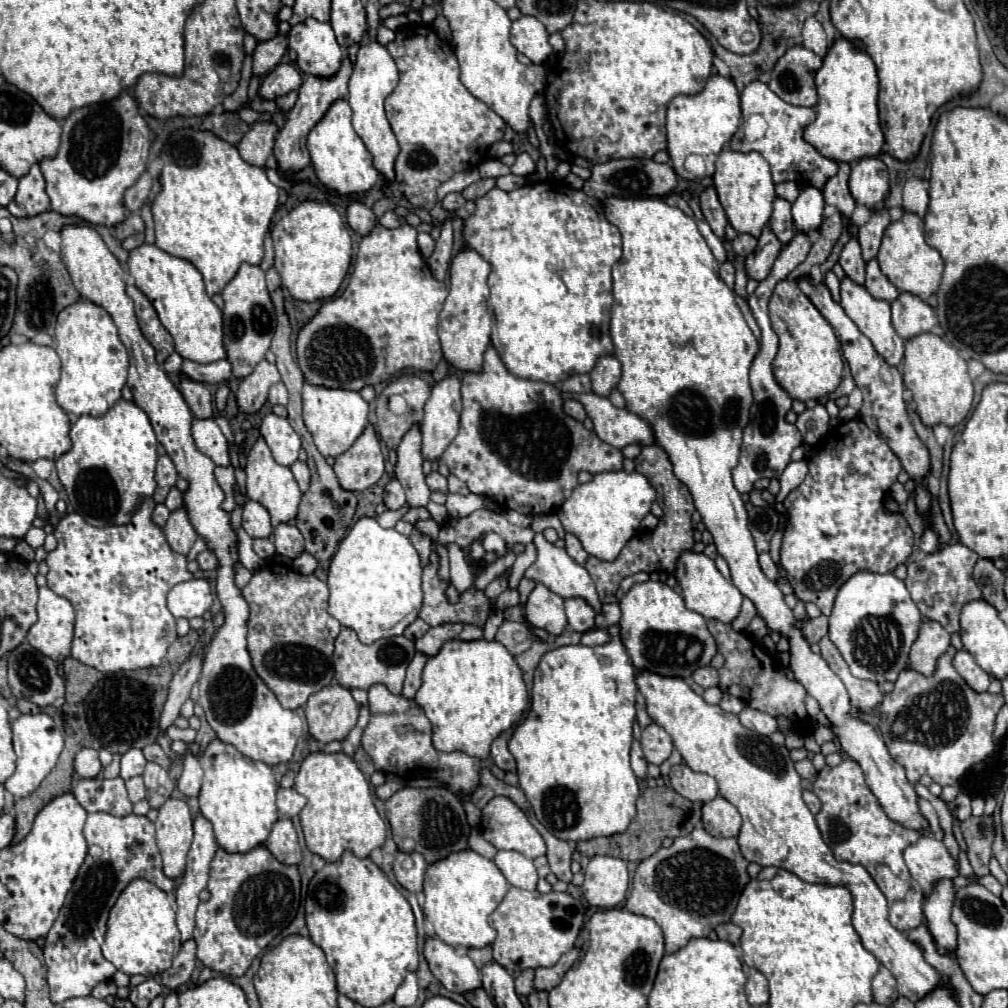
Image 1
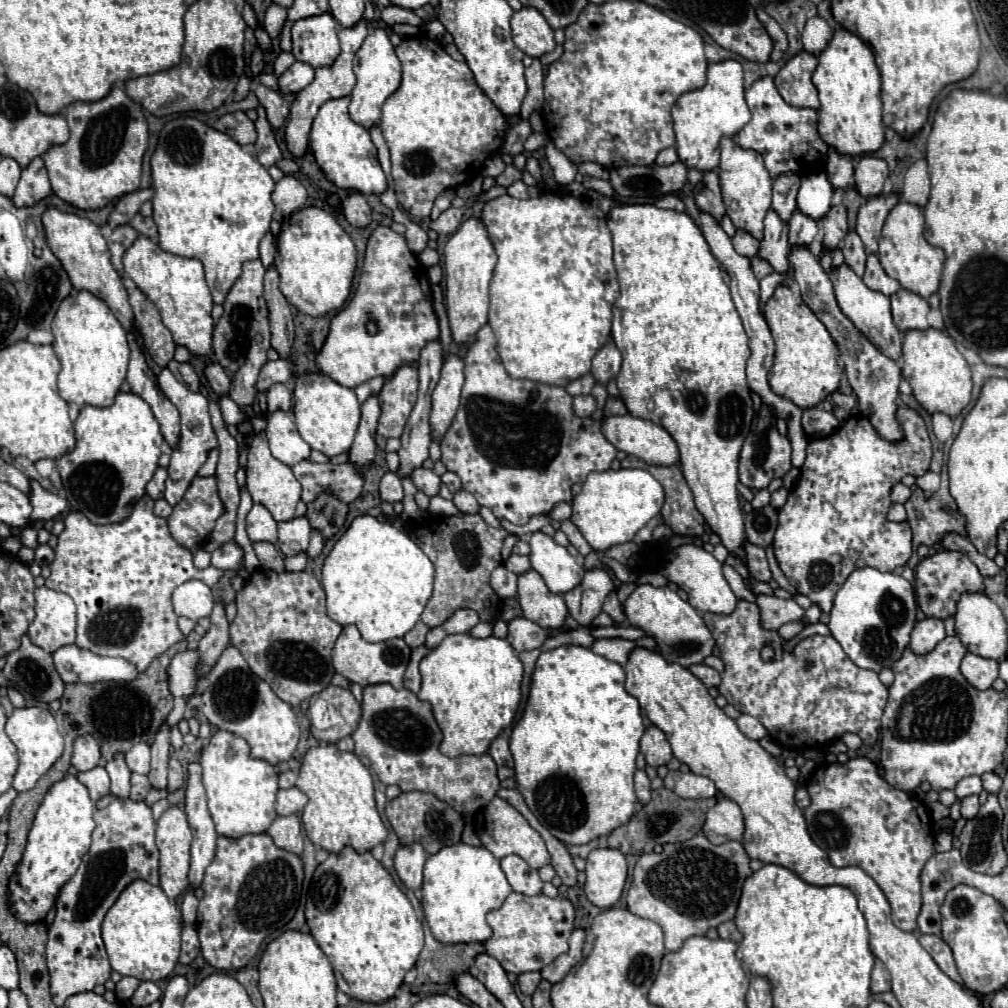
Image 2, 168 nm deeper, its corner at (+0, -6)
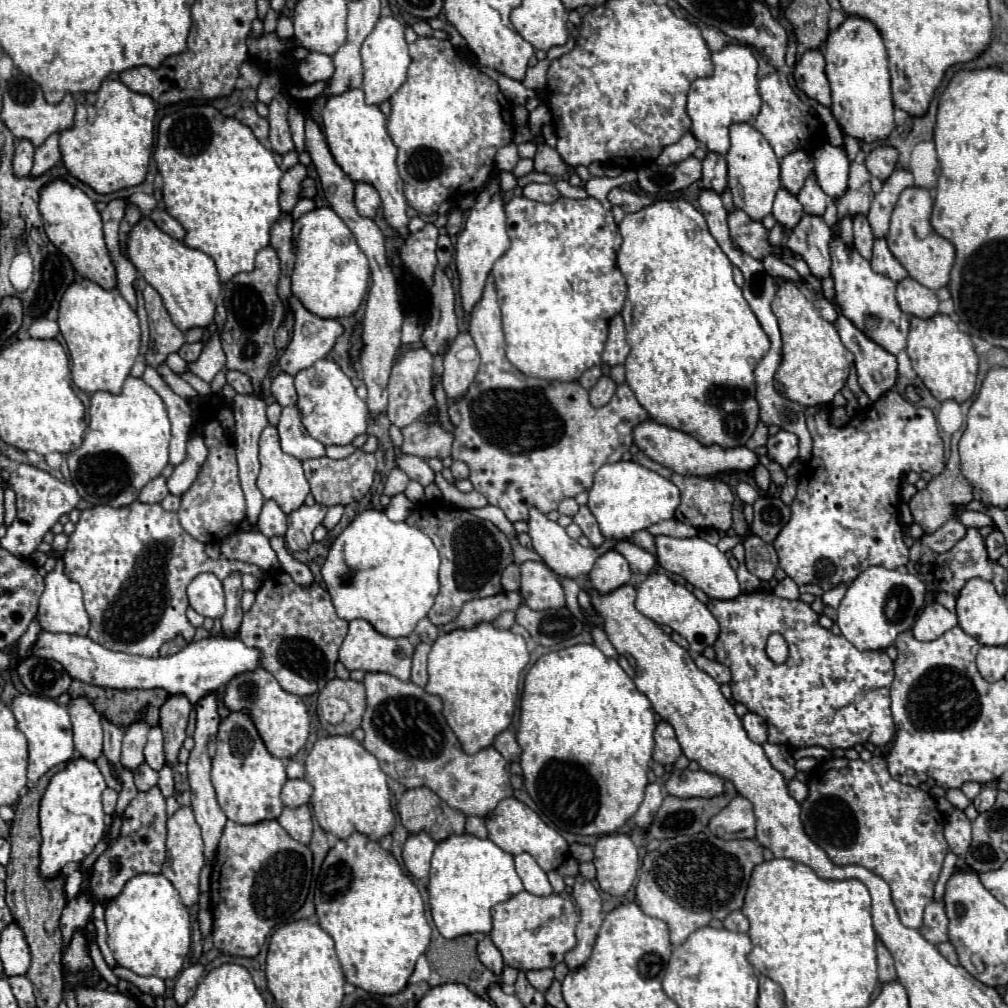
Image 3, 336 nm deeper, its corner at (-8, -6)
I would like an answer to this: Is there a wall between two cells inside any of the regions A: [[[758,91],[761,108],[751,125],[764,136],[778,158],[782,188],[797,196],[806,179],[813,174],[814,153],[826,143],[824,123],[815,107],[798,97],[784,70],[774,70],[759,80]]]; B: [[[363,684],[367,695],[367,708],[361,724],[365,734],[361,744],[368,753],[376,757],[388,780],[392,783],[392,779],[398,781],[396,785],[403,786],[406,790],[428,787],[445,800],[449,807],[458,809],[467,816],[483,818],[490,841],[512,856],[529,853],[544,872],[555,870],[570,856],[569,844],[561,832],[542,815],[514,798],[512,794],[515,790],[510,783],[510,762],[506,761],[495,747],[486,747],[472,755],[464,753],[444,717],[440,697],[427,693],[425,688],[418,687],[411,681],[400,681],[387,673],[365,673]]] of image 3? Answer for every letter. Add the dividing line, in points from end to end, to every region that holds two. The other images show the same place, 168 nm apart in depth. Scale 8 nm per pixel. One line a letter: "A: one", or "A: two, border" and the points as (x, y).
A: two, border (812, 156), (804, 150), (798, 149), (789, 152), (779, 162)
B: two, border (512, 796), (503, 798), (484, 818)

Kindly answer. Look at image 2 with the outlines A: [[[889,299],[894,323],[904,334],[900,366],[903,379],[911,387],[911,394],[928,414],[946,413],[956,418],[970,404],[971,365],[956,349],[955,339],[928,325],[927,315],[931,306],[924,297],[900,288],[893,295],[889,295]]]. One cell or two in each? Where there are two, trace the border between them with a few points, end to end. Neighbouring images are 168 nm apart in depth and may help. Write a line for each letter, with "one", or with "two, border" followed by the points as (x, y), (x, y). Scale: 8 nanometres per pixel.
A: two, border (930, 327), (914, 328), (903, 332)

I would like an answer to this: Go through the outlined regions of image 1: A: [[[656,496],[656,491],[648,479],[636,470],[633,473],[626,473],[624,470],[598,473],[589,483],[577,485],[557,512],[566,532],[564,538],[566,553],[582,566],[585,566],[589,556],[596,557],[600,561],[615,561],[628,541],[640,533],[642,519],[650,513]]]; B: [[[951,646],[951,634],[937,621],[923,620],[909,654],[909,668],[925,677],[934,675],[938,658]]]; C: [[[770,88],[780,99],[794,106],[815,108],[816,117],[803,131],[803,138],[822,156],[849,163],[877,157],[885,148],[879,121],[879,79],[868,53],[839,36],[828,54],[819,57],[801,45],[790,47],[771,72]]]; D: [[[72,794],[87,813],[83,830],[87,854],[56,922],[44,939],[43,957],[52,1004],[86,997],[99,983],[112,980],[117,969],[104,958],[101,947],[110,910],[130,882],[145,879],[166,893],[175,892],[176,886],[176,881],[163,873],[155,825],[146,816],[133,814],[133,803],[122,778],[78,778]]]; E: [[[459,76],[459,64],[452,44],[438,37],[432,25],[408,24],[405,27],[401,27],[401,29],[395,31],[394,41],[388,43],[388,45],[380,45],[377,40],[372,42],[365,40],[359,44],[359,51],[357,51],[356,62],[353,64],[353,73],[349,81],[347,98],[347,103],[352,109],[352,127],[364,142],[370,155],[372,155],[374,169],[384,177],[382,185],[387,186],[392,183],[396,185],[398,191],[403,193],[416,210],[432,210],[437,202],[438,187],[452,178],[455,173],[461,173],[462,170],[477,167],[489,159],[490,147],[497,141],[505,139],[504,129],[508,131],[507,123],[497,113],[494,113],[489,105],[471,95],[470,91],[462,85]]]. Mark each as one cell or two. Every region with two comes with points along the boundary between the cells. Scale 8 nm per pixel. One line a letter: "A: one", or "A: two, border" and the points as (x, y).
A: two, border (566, 533), (570, 532), (577, 538), (588, 556)
B: one
C: two, border (823, 57), (822, 63), (814, 75), (817, 94), (815, 107)
D: two, border (87, 814), (99, 811), (115, 816), (124, 816), (127, 813), (132, 814)
E: two, border (385, 45), (398, 72), (397, 84), (384, 100), (385, 117), (399, 145), (393, 182)

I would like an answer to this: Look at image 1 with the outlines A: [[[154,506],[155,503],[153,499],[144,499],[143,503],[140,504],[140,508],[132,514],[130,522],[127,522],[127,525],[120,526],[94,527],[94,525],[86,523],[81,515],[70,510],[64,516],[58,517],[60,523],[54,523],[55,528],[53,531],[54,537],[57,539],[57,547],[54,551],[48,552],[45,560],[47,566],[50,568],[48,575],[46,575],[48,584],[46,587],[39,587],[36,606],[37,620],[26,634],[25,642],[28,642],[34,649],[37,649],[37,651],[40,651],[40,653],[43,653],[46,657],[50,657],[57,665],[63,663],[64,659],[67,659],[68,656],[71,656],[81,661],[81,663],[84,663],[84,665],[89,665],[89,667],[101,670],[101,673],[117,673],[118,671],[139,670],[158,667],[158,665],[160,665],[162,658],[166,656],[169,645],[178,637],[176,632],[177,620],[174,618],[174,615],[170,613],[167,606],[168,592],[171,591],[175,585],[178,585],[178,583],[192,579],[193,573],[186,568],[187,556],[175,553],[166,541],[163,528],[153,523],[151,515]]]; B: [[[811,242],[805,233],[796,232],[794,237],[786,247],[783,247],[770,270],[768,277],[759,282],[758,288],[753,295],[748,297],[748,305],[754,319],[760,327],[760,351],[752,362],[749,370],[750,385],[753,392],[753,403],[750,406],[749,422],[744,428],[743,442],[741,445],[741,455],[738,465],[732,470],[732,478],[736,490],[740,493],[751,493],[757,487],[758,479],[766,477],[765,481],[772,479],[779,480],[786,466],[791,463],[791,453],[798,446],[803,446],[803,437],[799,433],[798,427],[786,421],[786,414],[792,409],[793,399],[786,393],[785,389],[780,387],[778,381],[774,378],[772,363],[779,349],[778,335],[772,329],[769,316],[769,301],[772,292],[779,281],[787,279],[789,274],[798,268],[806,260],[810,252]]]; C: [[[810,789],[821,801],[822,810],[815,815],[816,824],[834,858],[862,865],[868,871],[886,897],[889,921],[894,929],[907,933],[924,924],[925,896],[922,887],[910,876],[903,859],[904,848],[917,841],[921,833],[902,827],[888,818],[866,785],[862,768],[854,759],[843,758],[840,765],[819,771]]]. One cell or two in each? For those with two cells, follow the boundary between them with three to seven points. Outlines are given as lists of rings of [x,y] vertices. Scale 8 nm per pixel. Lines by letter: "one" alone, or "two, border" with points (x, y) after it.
A: two, border (46, 586), (60, 596), (63, 596), (72, 605), (74, 621), (70, 645), (71, 655)
B: one
C: one

